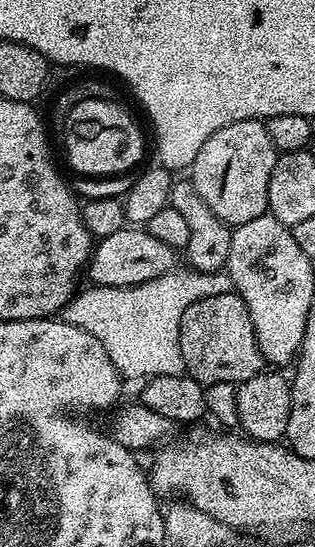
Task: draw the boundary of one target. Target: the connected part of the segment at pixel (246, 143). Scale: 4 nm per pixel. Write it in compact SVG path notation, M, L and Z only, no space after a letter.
M241 120L224 126L224 130L216 130L204 146L196 154L193 164L188 169L188 179L196 186L196 194L204 198L208 210L216 214L224 223L237 226L251 222L254 218L260 218L268 212L268 178L272 178L272 166L276 166L280 153L272 146L272 138L268 138L268 130L265 123L260 120Z

